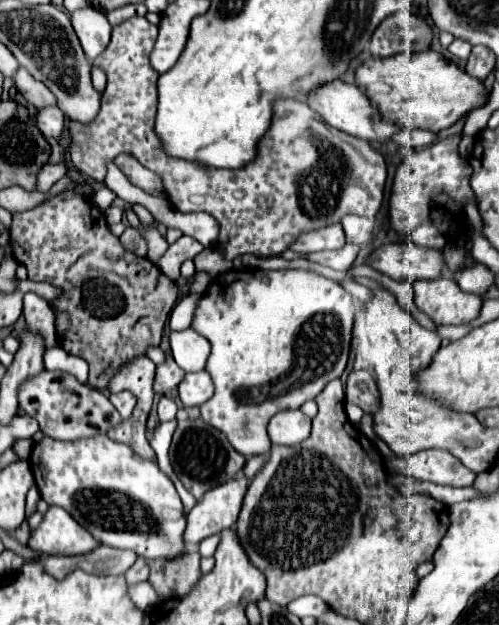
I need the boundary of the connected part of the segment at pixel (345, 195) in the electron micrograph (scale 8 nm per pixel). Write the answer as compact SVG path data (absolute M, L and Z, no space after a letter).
M129 18L127 22L123 22L123 24L119 24L119 26L113 28L109 46L107 46L105 52L99 54L97 60L93 62L95 66L101 66L101 68L105 70L105 74L107 74L107 88L105 88L103 98L101 98L101 110L99 110L97 118L95 118L89 126L83 126L83 124L79 124L79 122L69 122L69 132L71 132L71 148L69 148L69 150L71 150L71 164L73 164L81 174L85 174L87 178L93 178L93 180L97 180L97 182L103 182L103 176L105 176L105 162L107 162L107 160L113 160L113 158L115 158L117 154L121 154L121 152L133 154L143 166L147 166L149 170L157 172L157 174L163 178L165 192L167 192L171 204L173 204L177 210L181 210L181 212L199 212L199 210L201 210L201 212L209 212L209 214L219 222L221 230L219 230L217 246L219 246L223 258L227 258L227 260L231 260L231 262L233 262L235 258L243 256L243 254L253 254L253 256L257 256L257 258L281 256L285 250L289 250L289 248L293 246L293 242L295 242L301 234L307 234L307 232L325 228L325 226L331 226L331 224L339 224L341 218L345 218L345 214L361 214L361 216L365 216L365 218L369 218L369 220L375 220L375 214L377 214L379 208L381 208L383 188L385 188L385 180L387 180L387 166L385 166L383 156L381 156L377 150L373 150L373 148L369 146L369 142L365 142L365 140L361 140L361 138L355 138L355 136L349 136L349 134L345 134L345 132L341 132L341 130L337 130L337 128L325 124L323 118L321 118L315 110L311 110L305 102L299 102L299 100L277 100L277 102L275 102L273 122L271 122L269 132L267 132L267 134L261 138L261 142L259 142L259 154L257 154L257 158L253 160L253 164L247 164L247 166L241 168L241 170L203 170L203 168L199 168L199 166L193 164L193 162L185 162L185 160L177 160L177 158L169 158L169 156L161 154L159 140L157 140L157 136L155 136L155 132L153 132L153 126L155 126L155 112L157 112L157 78L159 78L159 74L149 66L149 52L151 52L153 44L155 44L155 38L157 38L157 26L155 26L155 24L151 24L147 18Z

